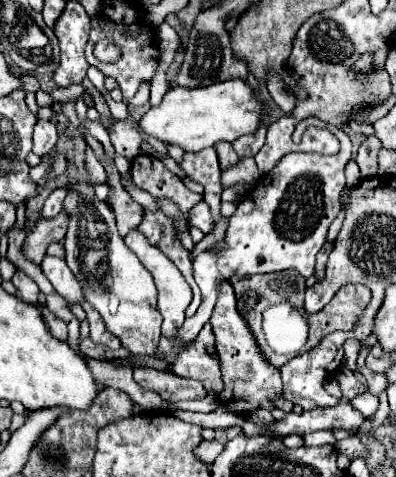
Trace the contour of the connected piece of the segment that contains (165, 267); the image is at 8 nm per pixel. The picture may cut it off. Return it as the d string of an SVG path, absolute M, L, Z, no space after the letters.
M134 229L132 233L128 233L128 237L124 237L124 243L126 243L128 249L132 249L132 253L136 253L136 257L140 259L140 263L150 271L150 275L152 275L156 287L158 287L158 309L160 309L160 313L164 317L162 335L164 337L176 337L180 325L184 323L184 311L186 311L186 307L192 301L192 289L190 289L190 285L182 277L182 273L178 271L178 267L164 253L160 253L156 247L150 247L144 241L144 237L140 237L138 229Z

